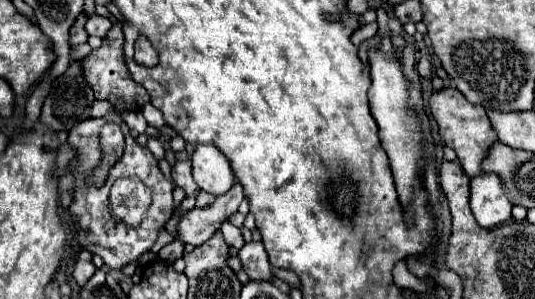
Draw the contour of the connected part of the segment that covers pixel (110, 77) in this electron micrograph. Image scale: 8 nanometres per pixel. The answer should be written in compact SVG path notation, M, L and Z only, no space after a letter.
M114 21L110 33L108 33L108 43L104 43L100 49L94 49L86 59L82 59L84 69L86 69L86 81L90 81L90 87L94 89L96 99L108 99L114 103L114 107L118 111L122 109L142 109L144 103L150 101L146 89L142 85L138 85L132 77L130 71L124 63L124 51L122 51L122 43L124 43L124 35L122 35L122 27L118 21Z

